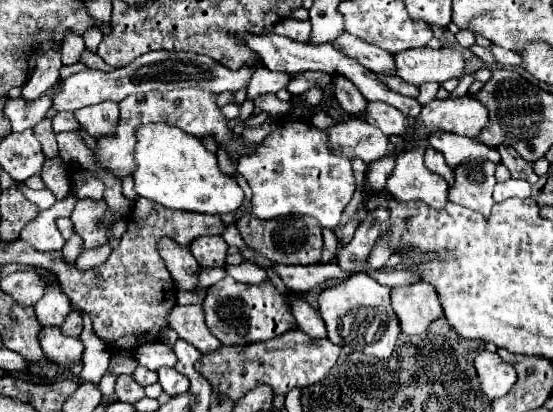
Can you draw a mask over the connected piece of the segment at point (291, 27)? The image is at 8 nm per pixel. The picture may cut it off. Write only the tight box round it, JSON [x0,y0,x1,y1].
[272,18,310,42]

